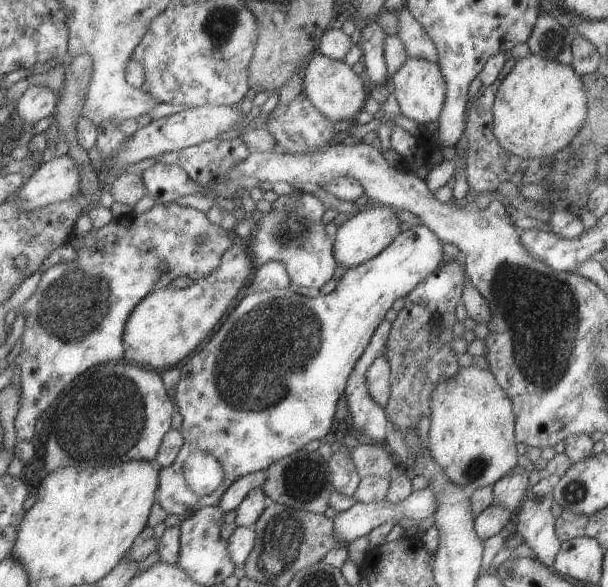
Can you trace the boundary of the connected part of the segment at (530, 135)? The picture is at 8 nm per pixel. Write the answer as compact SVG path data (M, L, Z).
M529 54L517 60L500 80L492 103L492 132L498 144L518 158L551 156L581 129L587 113L580 76L567 64Z

